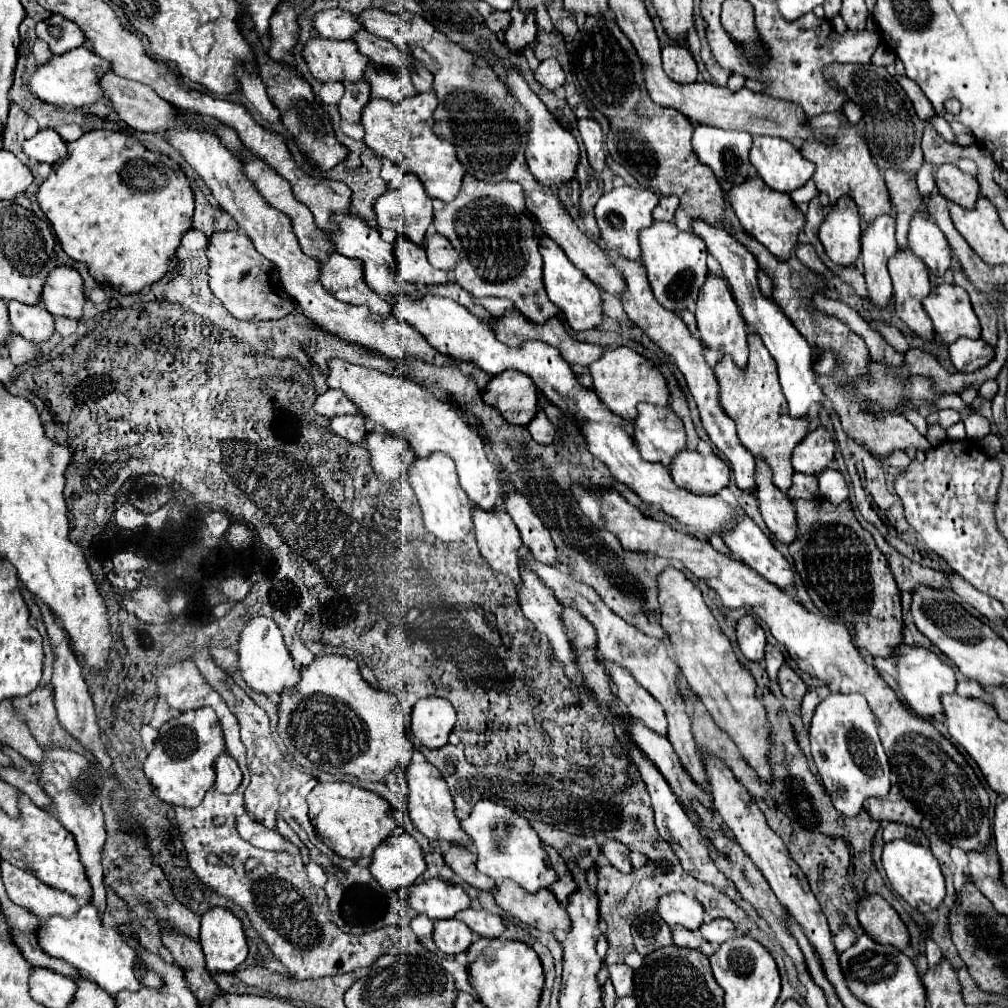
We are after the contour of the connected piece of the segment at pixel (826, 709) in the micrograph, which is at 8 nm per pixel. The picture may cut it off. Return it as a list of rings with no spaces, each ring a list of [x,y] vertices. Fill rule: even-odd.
[[[832,693],[822,699],[810,725],[812,759],[832,797],[832,805],[846,817],[856,817],[868,797],[886,797],[890,791],[890,763],[878,739],[878,725],[858,693]]]

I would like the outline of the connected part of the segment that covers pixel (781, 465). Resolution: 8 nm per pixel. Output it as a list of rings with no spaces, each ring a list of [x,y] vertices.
[[[750,329],[748,331],[748,345],[750,345],[750,357],[744,369],[736,367],[730,355],[724,355],[716,367],[714,373],[720,383],[720,403],[730,415],[738,427],[738,437],[744,443],[744,447],[752,455],[760,455],[774,473],[774,483],[780,487],[780,491],[788,491],[792,483],[792,451],[794,447],[806,437],[808,433],[808,419],[806,417],[790,417],[788,403],[784,399],[784,393],[780,391],[778,375],[776,375],[776,361],[764,347],[760,335]]]

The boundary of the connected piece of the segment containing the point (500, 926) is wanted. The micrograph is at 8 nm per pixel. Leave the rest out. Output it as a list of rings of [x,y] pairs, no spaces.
[[[468,907],[464,911],[458,911],[456,913],[456,919],[458,921],[464,921],[474,933],[478,933],[480,937],[488,937],[488,939],[494,939],[494,937],[500,937],[504,933],[504,923],[498,915],[492,915],[488,913],[486,909],[474,909],[474,907]]]

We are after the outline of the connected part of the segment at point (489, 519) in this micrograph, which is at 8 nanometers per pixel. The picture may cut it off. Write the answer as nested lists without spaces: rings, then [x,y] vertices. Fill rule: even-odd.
[[[474,507],[472,521],[478,549],[488,561],[488,565],[498,573],[508,575],[516,585],[520,585],[518,549],[522,545],[522,539],[516,525],[506,515],[504,507],[494,507],[490,511]]]

